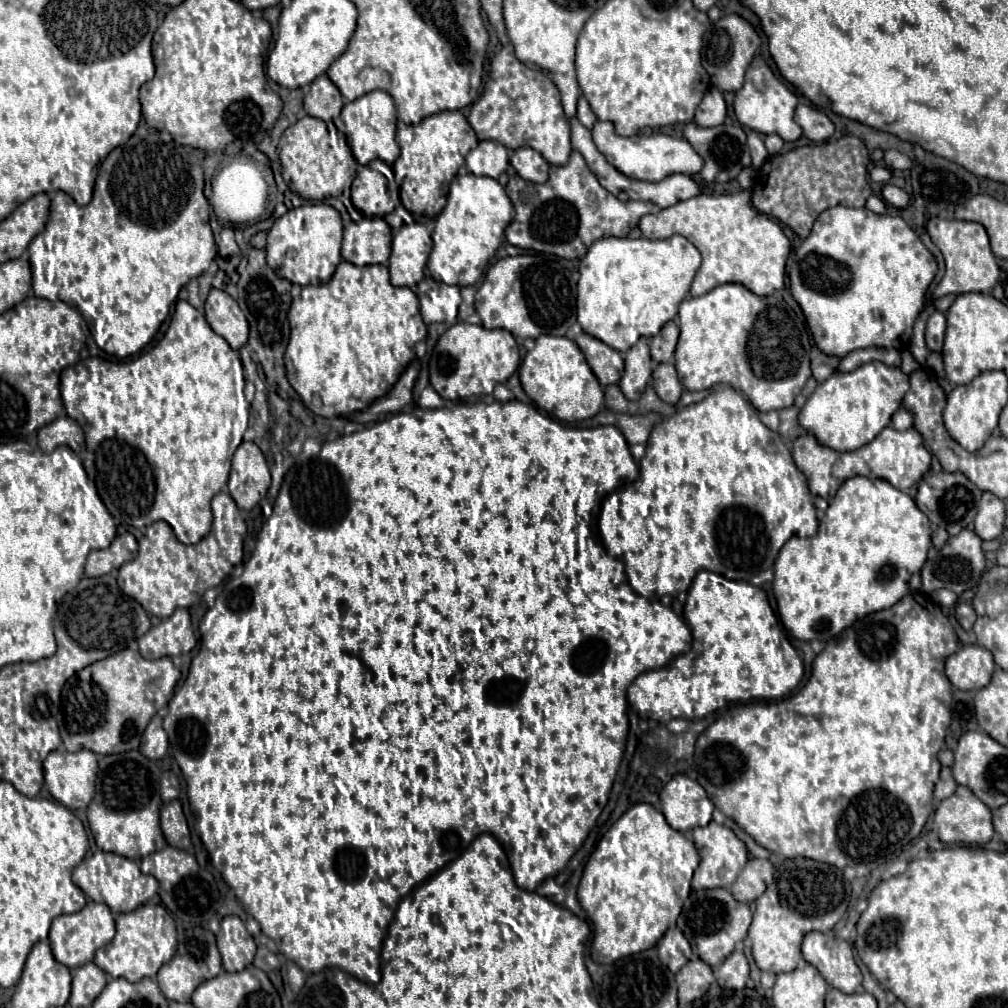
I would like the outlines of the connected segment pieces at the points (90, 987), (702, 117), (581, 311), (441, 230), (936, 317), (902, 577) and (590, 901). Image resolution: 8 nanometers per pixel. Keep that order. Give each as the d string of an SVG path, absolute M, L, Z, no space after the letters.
M95 963L81 965L73 975L73 989L69 997L71 1007L91 1007L95 997L107 985L107 975Z
M709 89L695 111L695 123L699 123L701 127L717 127L725 121L725 115L727 107L723 93L717 89Z
M673 235L669 239L645 239L645 237L607 237L595 241L587 255L579 263L579 283L577 283L577 323L581 329L607 343L609 347L621 353L629 351L639 337L653 337L659 329L677 315L679 303L689 293L691 281L701 265L701 253L693 243L689 243L681 235Z
M459 173L449 185L447 205L439 213L431 234L433 247L427 261L430 275L445 285L475 285L501 245L505 227L515 216L514 207L505 189L491 177Z
M933 311L927 321L927 331L925 331L927 349L941 353L943 341L945 341L945 315L941 311Z
M847 479L829 503L817 535L809 539L791 537L779 551L779 557L775 561L773 593L785 629L801 641L817 639L829 643L843 629L851 627L857 619L863 619L863 615L887 609L895 605L903 595L907 595L909 579L911 575L921 571L929 547L931 523L909 495L895 489L883 479Z
M649 803L627 809L591 853L577 889L577 899L593 923L593 961L607 965L623 955L653 947L671 925L676 925L697 865L695 843L675 831L661 811Z

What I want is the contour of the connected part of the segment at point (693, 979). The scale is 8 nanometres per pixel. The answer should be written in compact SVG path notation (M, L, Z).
M691 959L679 973L677 973L677 985L679 985L679 1003L681 1007L699 999L699 995L705 995L709 985L713 981L713 971L707 963L701 959Z

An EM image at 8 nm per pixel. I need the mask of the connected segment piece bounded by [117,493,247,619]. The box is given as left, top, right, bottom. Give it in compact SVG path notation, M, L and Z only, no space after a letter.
M219 493L211 501L213 514L209 537L197 545L183 545L175 539L173 529L165 521L147 527L139 541L139 555L119 567L117 583L123 593L131 595L141 607L155 617L169 617L177 607L197 605L209 587L217 587L232 568L243 560L243 539L247 525L231 495Z

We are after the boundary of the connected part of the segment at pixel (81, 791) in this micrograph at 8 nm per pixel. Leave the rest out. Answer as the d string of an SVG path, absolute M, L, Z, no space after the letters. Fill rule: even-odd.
M81 749L77 753L61 753L51 751L47 759L43 761L44 783L51 797L65 805L67 809L87 809L87 805L93 799L95 791L95 779L97 779L97 757L93 751Z

